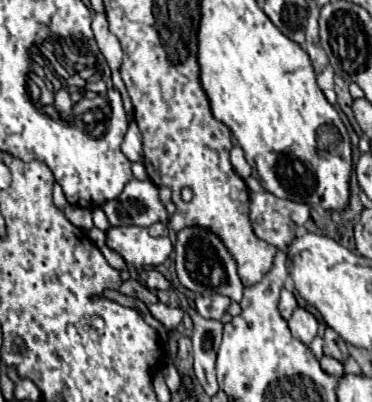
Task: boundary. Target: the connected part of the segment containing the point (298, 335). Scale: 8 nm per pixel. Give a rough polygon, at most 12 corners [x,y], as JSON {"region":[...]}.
{"region":[[296,308],[288,328],[296,340],[310,344],[318,334],[318,320]]}

